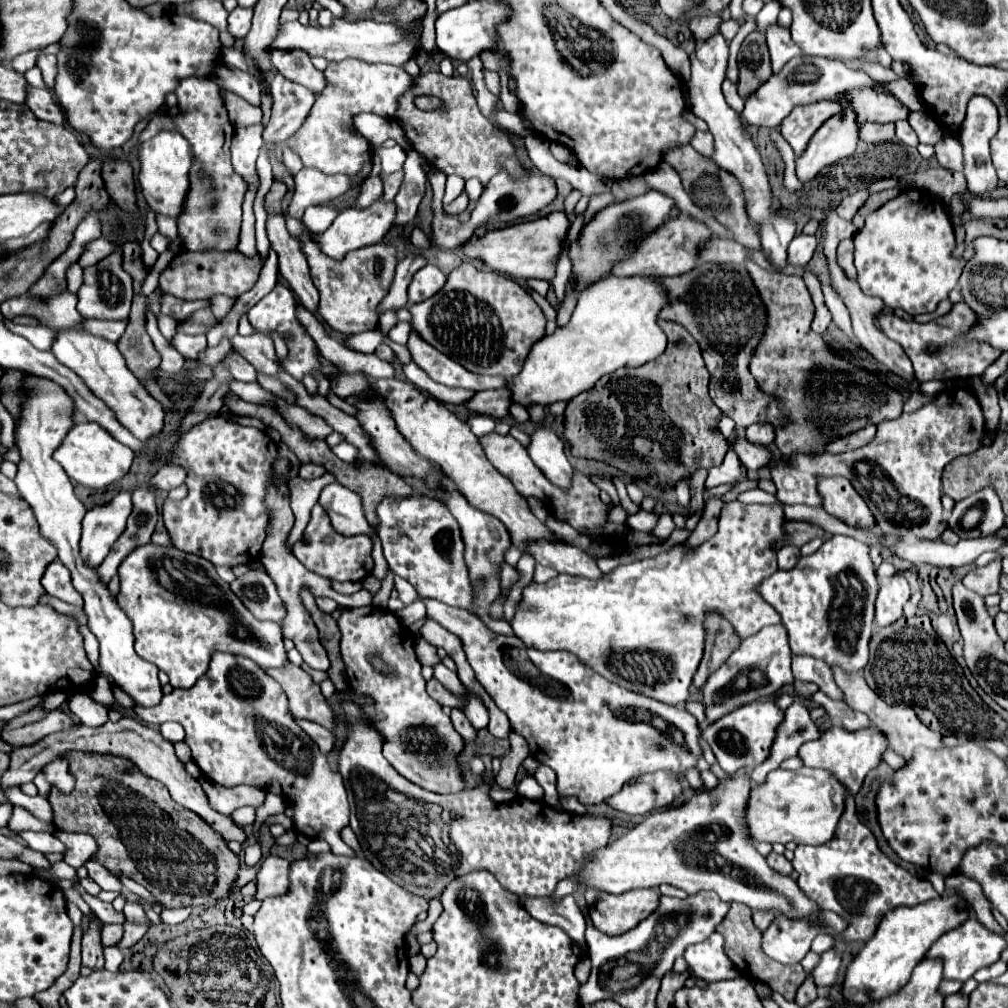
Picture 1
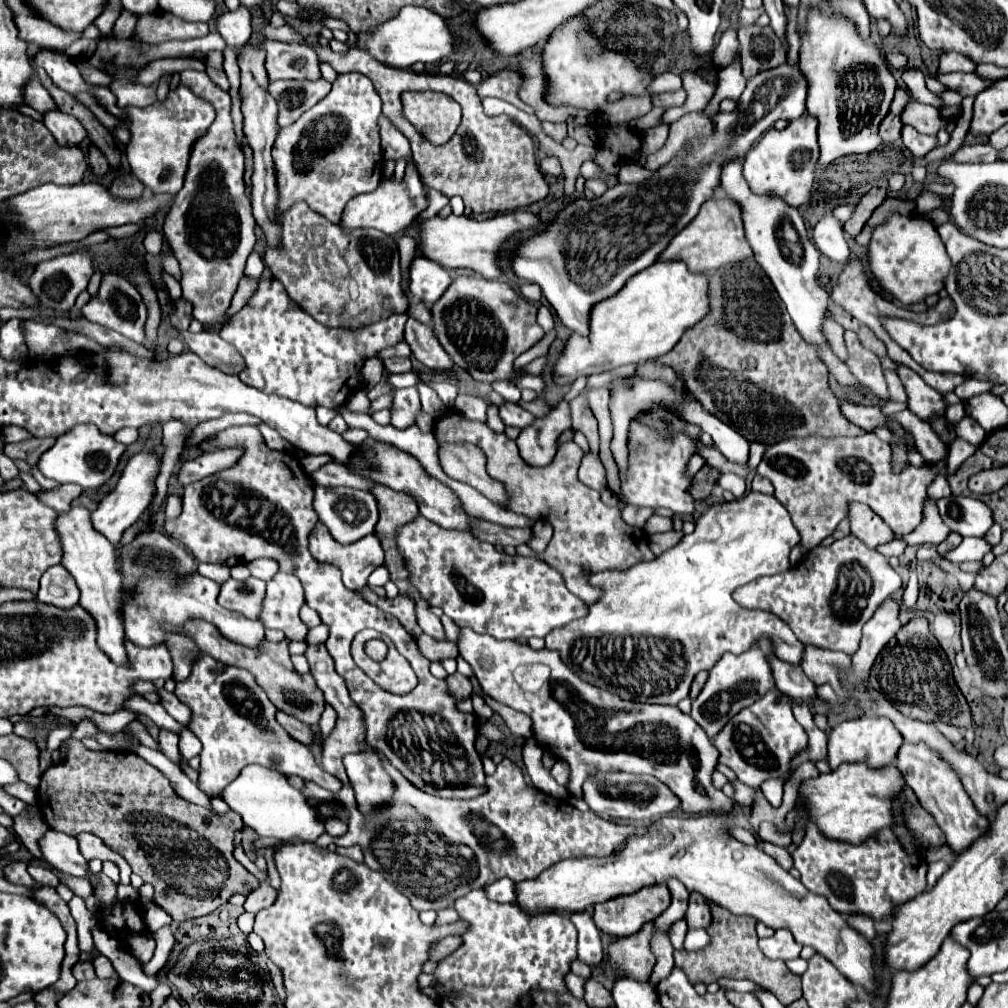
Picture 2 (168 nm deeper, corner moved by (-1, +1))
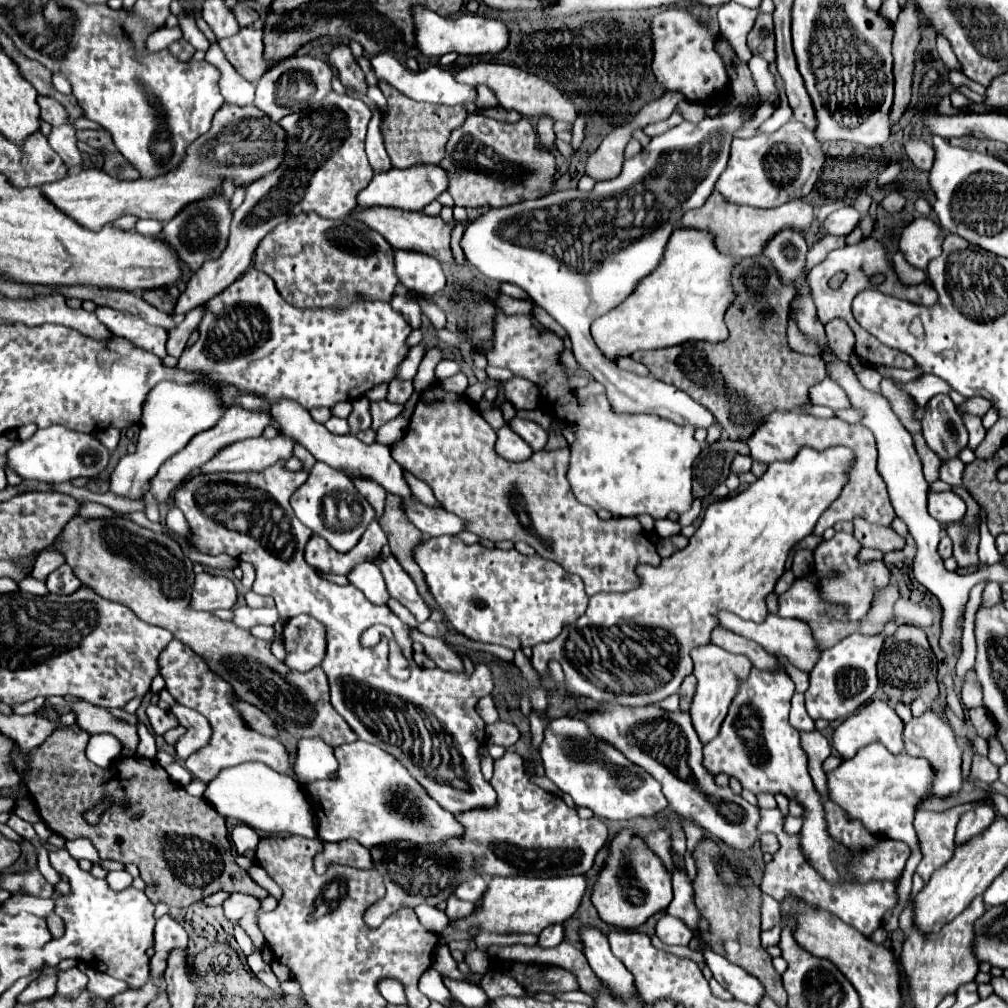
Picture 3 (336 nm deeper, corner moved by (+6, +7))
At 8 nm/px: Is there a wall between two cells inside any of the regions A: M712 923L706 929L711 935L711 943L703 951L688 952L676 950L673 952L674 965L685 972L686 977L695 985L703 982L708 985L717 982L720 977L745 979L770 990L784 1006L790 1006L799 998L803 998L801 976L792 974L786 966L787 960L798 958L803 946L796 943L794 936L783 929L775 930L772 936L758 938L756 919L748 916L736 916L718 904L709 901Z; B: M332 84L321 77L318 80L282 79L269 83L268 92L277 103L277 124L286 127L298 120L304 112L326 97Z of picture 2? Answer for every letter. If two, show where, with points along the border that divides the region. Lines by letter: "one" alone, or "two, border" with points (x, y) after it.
A: two, border (759, 938), (759, 949), (765, 955), (769, 958), (781, 959), (785, 962)
B: one

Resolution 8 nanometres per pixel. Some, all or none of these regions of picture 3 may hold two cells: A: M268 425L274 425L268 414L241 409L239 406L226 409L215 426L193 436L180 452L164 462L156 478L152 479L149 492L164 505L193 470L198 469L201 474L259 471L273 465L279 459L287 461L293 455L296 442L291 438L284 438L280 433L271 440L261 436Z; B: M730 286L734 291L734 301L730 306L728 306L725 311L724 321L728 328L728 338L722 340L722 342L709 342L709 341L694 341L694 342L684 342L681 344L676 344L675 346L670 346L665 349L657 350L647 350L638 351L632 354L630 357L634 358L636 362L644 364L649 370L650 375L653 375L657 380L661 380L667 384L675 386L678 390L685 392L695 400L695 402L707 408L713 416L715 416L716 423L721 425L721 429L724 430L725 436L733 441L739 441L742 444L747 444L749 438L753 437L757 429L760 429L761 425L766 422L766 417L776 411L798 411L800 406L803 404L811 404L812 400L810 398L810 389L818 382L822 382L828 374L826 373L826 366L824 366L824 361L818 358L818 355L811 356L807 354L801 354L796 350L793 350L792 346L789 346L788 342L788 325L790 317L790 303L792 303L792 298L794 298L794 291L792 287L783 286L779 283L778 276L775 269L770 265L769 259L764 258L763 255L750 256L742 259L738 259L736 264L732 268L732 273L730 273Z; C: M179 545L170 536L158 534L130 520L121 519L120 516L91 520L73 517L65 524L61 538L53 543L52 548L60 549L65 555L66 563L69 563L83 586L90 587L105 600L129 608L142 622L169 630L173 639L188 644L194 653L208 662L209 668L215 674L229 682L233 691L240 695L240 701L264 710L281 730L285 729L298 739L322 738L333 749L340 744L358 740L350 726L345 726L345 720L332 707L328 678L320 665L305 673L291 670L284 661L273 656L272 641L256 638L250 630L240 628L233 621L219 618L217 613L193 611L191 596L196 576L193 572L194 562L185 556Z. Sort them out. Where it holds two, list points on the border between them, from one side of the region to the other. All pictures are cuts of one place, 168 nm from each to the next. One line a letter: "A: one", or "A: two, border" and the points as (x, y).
A: two, border (260, 436), (232, 441), (220, 448), (197, 468)
B: one
C: one

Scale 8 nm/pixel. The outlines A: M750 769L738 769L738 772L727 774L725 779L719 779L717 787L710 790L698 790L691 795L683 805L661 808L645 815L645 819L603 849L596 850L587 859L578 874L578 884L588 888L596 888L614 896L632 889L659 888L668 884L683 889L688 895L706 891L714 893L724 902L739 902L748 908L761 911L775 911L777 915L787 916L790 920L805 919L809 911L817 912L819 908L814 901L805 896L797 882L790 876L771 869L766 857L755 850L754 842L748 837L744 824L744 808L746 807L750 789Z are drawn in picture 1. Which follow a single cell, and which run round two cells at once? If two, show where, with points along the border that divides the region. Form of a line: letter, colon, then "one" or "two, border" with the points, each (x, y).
A: one

